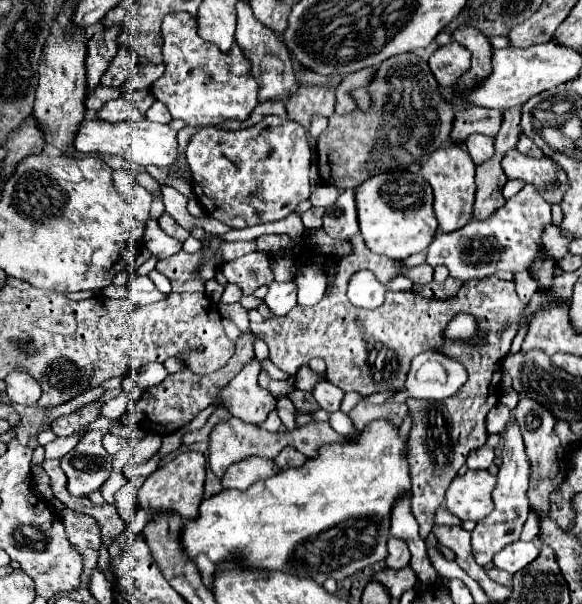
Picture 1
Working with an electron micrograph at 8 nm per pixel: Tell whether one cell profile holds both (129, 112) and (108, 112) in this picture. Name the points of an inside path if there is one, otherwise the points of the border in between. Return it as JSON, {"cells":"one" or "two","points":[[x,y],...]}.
{"cells":"one","points":[[115,115]]}

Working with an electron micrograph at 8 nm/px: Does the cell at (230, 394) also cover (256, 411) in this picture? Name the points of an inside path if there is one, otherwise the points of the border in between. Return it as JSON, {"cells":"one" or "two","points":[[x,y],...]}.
{"cells":"one","points":[[245,399]]}

